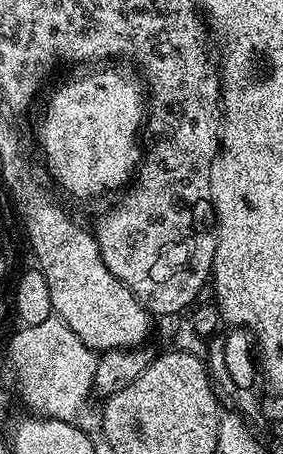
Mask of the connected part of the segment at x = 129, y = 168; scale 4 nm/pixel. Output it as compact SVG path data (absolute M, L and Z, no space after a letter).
M100 66L97 72L88 72L85 76L76 76L65 84L60 84L52 92L52 97L44 104L44 113L40 116L40 125L36 136L40 139L40 152L48 163L48 172L72 196L84 200L87 196L100 198L111 193L108 184L123 189L127 180L133 179L142 160L142 125L146 119L146 96L142 84L135 75L127 76L119 72L116 66Z

